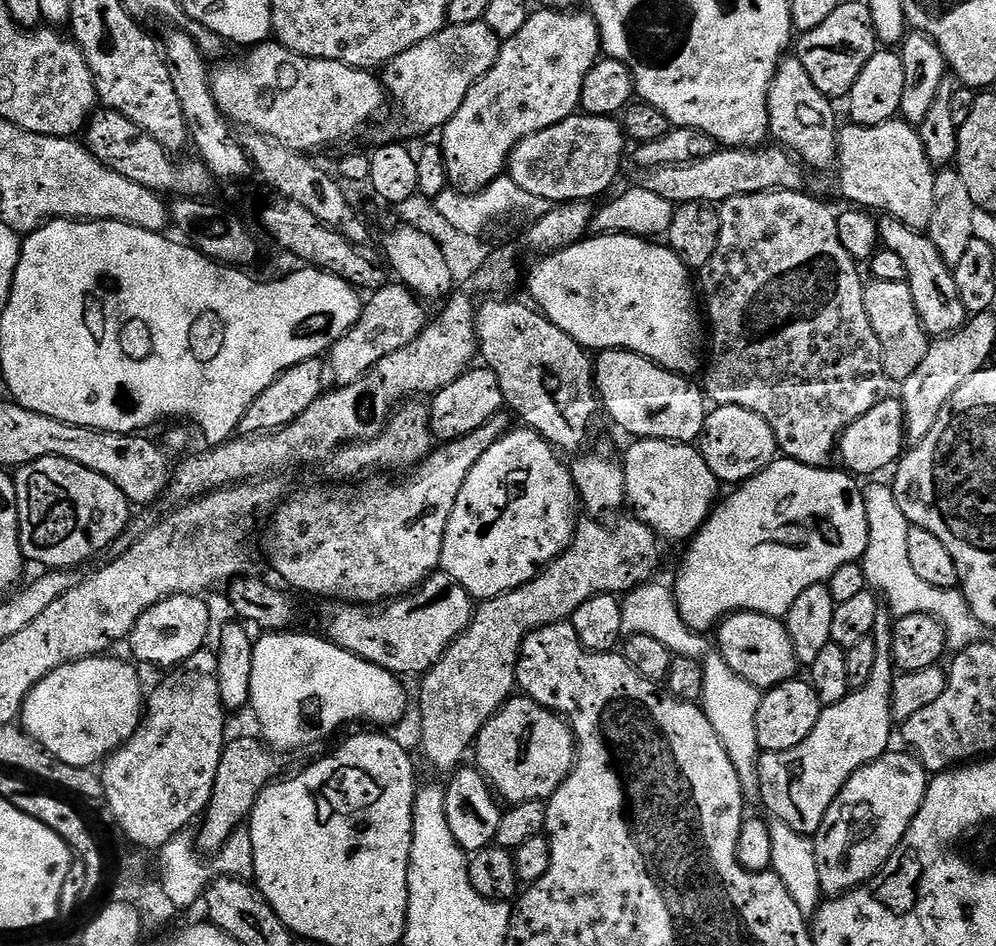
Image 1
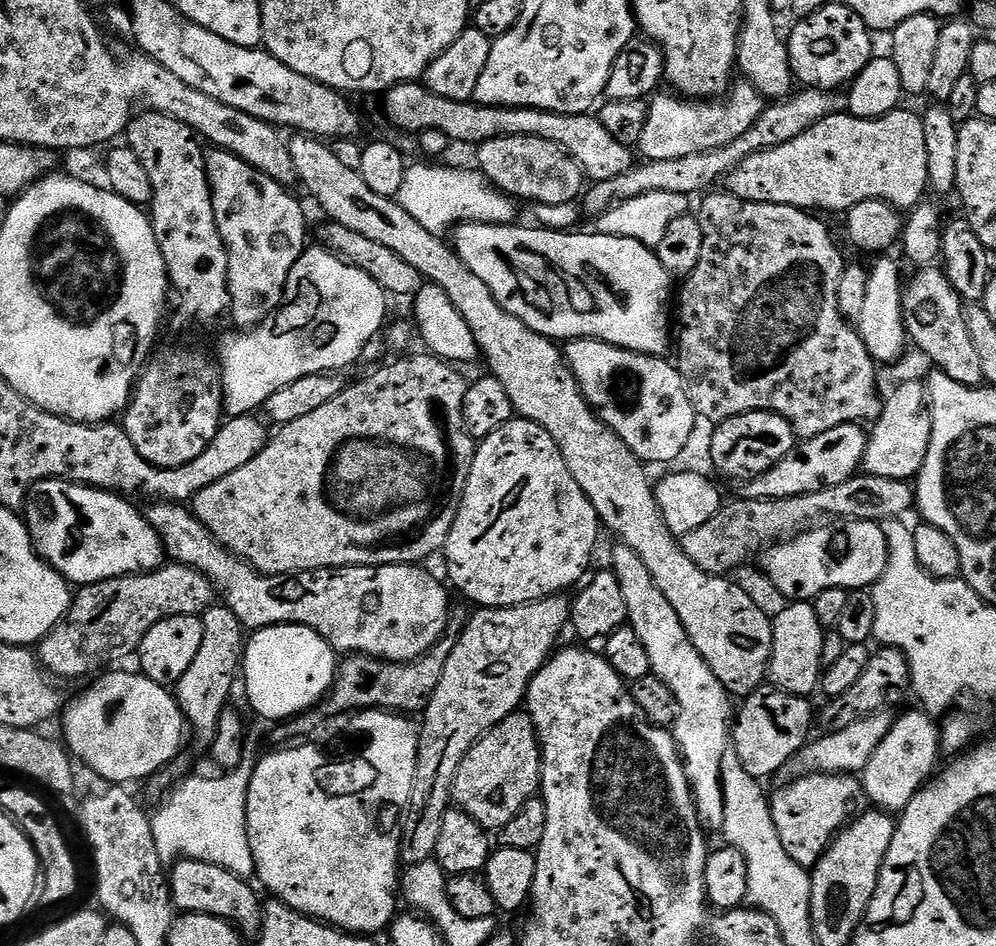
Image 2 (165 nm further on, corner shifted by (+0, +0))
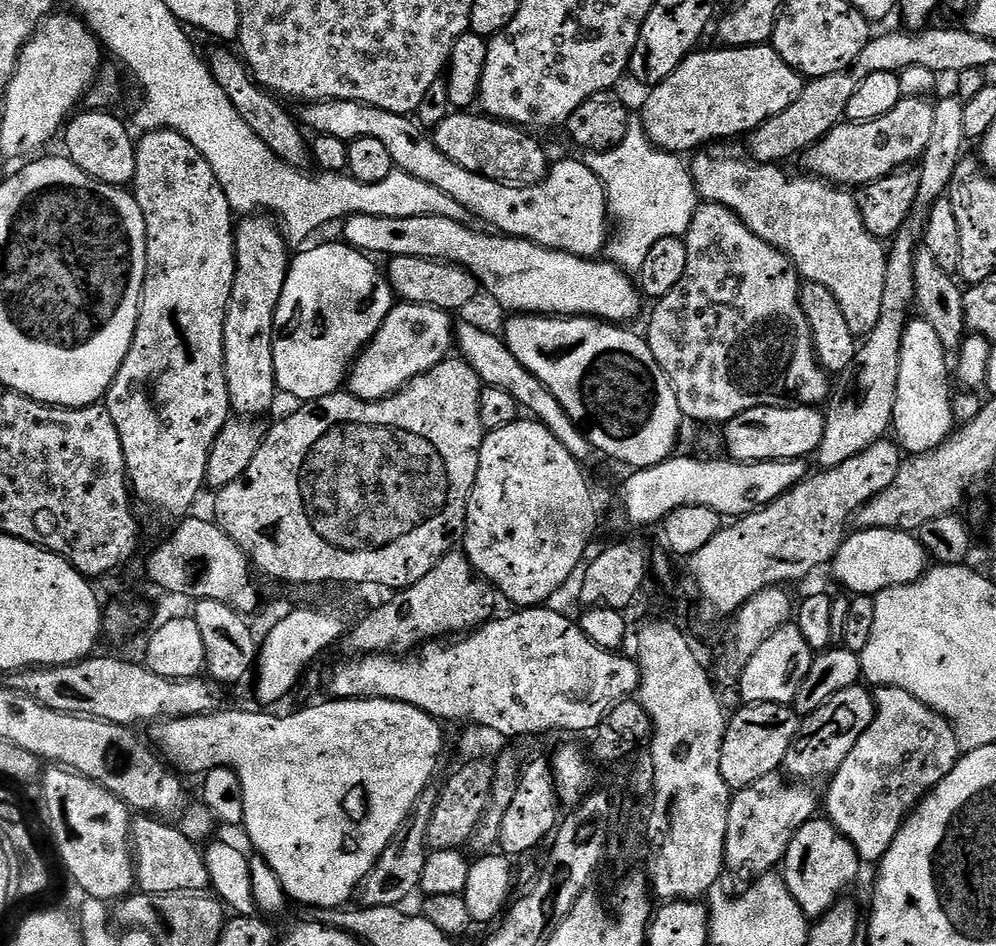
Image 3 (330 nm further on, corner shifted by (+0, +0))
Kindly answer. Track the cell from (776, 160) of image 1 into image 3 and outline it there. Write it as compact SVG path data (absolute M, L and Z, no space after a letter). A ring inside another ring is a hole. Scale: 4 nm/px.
M905 96L882 118L870 122L853 124L841 122L830 134L826 134L814 146L802 153L804 168L821 176L821 181L832 186L863 186L881 180L900 168L915 165L920 160L934 123L934 104L931 99L919 96Z

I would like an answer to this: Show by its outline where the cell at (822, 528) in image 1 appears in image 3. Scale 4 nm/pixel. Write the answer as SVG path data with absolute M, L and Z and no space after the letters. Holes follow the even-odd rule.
M865 528L853 533L841 544L830 565L830 571L849 588L849 593L875 594L895 584L909 584L919 580L929 567L928 553L911 532Z

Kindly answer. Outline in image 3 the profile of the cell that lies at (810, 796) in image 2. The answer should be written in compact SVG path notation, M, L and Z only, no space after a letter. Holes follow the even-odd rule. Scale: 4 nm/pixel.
M826 818L807 820L796 831L782 861L782 875L794 902L809 918L825 916L860 876L862 861L854 846Z

